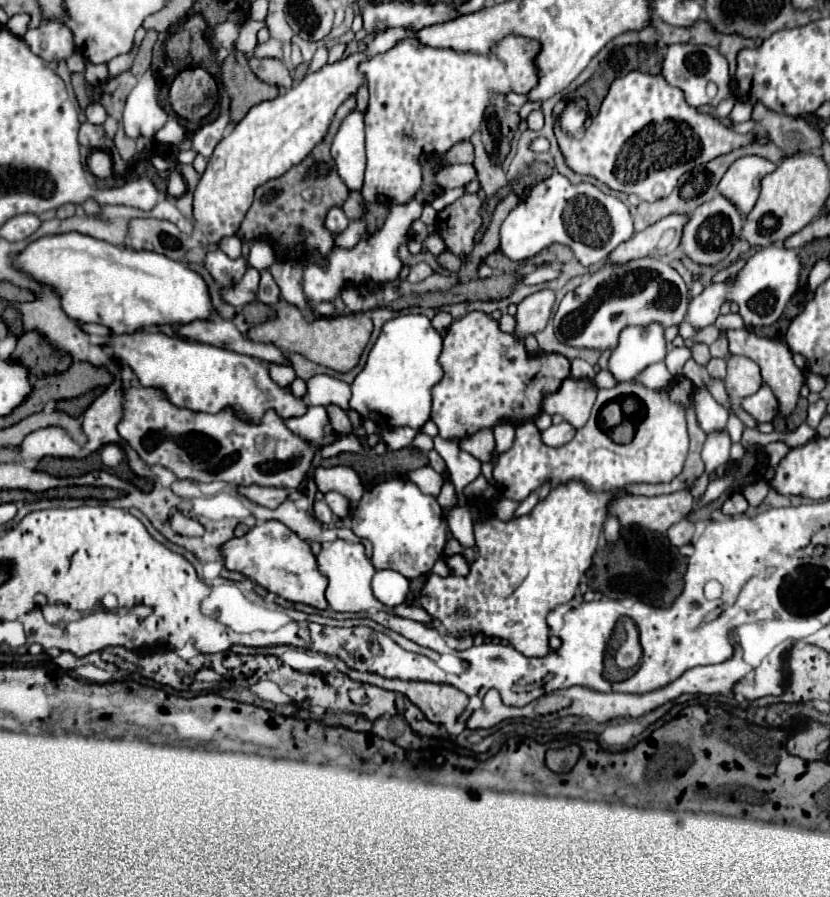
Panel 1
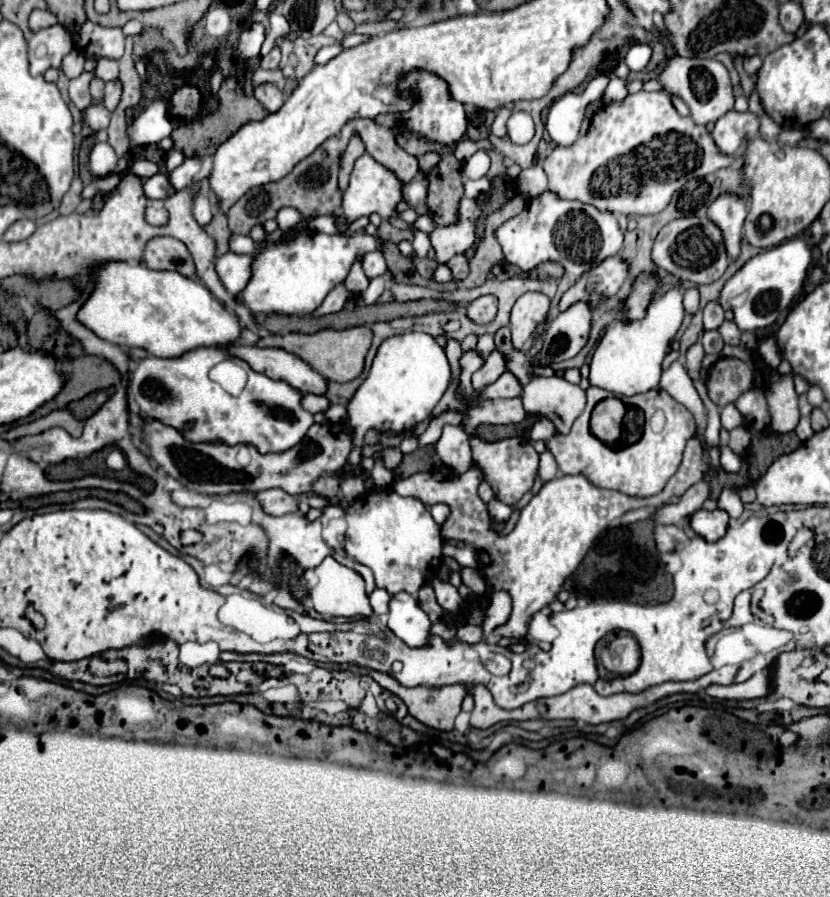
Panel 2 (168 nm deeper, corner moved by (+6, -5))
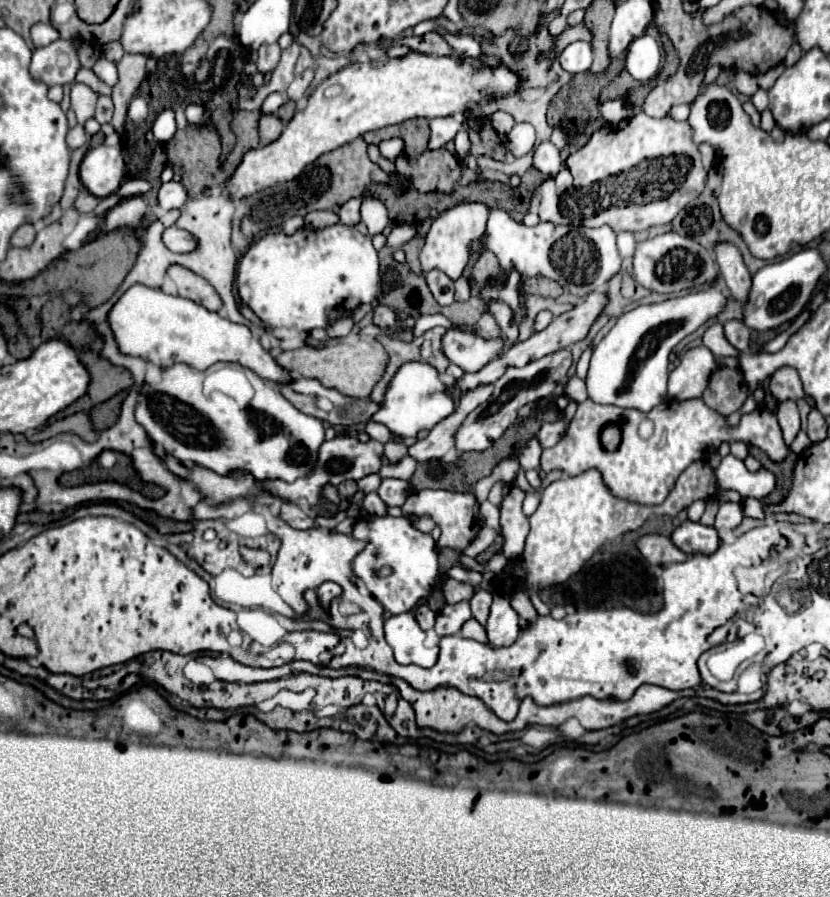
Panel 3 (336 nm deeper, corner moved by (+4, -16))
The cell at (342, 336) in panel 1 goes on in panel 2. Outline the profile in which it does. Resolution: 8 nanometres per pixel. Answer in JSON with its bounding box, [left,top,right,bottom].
[258,325,372,383]

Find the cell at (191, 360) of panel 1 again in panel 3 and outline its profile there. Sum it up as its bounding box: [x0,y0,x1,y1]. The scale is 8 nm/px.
[136,362,324,482]

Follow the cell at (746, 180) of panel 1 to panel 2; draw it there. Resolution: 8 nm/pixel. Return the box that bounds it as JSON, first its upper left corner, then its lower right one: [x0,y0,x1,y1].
[708,195,746,261]

